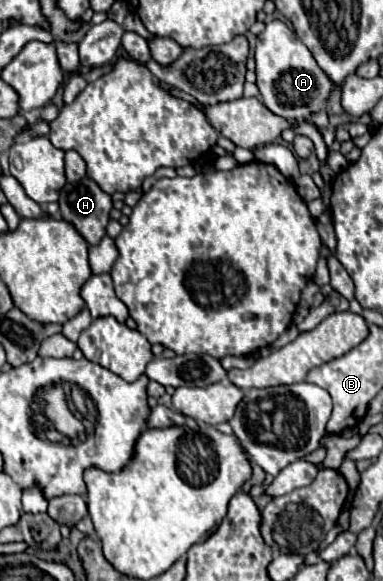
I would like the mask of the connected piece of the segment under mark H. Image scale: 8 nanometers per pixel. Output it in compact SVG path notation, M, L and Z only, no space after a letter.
M82 178L80 182L66 184L60 192L58 204L62 218L72 222L88 244L96 246L106 236L112 200L94 180Z

